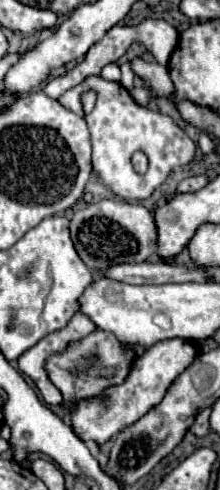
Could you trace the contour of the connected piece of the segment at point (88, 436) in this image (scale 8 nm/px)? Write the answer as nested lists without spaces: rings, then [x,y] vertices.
[[[173,337],[173,339],[165,339],[161,343],[155,343],[153,347],[149,347],[145,353],[141,353],[129,373],[129,379],[123,385],[111,387],[109,391],[105,391],[105,399],[91,399],[85,403],[79,403],[79,407],[71,409],[67,415],[71,419],[71,427],[77,429],[77,435],[83,441],[95,441],[95,443],[107,443],[117,431],[125,429],[127,425],[135,423],[139,417],[143,417],[151,407],[155,407],[167,387],[175,381],[177,375],[181,375],[197,357],[197,347],[195,343],[181,339],[181,337]]]

